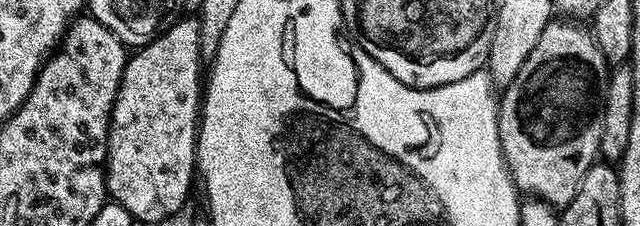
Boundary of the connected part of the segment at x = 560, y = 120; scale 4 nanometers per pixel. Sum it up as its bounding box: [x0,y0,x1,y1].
[496,17,610,209]

